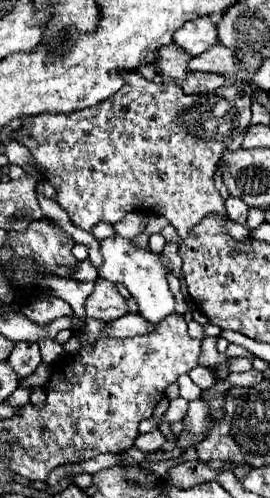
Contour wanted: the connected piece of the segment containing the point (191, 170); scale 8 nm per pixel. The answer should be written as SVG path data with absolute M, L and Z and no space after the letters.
M130 72L128 82L124 84L122 90L118 90L118 94L114 94L112 98L108 98L108 102L100 102L100 106L92 106L88 110L76 110L72 114L38 114L36 118L24 118L22 126L18 128L18 140L32 152L34 160L42 166L44 172L52 174L48 180L50 184L56 188L58 192L58 204L68 212L70 220L82 228L82 230L92 230L92 226L100 220L106 220L110 224L122 220L128 212L142 211L145 213L159 213L168 218L168 222L176 228L176 232L180 234L178 240L182 242L188 234L188 230L192 226L196 226L202 218L206 218L208 214L226 214L224 210L224 200L220 198L218 190L214 188L214 172L216 172L216 162L220 160L222 152L230 146L230 142L244 132L244 128L250 124L250 104L252 104L252 86L250 84L230 84L230 86L222 86L216 92L208 92L208 94L192 94L186 96L182 92L182 88L174 82L162 82L156 84L152 80L142 78L136 72Z

